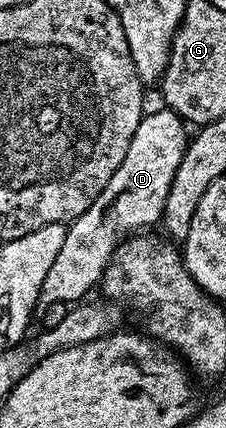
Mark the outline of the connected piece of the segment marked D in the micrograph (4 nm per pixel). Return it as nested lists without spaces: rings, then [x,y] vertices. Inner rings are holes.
[[[160,107],[154,111],[146,112],[142,117],[139,127],[135,127],[135,135],[131,135],[131,147],[127,147],[127,155],[123,155],[123,163],[115,167],[115,175],[107,179],[107,187],[103,187],[101,194],[83,211],[83,215],[76,217],[74,221],[68,222],[63,239],[63,248],[59,255],[55,255],[55,263],[47,271],[43,279],[43,287],[39,291],[38,306],[44,307],[51,303],[80,302],[88,298],[93,289],[93,284],[100,282],[105,275],[105,269],[111,264],[113,253],[122,241],[134,236],[138,231],[145,231],[148,225],[153,225],[162,220],[165,215],[165,204],[167,203],[167,191],[171,191],[171,183],[175,179],[175,171],[179,171],[179,163],[183,163],[183,155],[187,144],[187,133],[185,137],[186,122],[182,121],[178,113],[174,113],[168,107]]]

